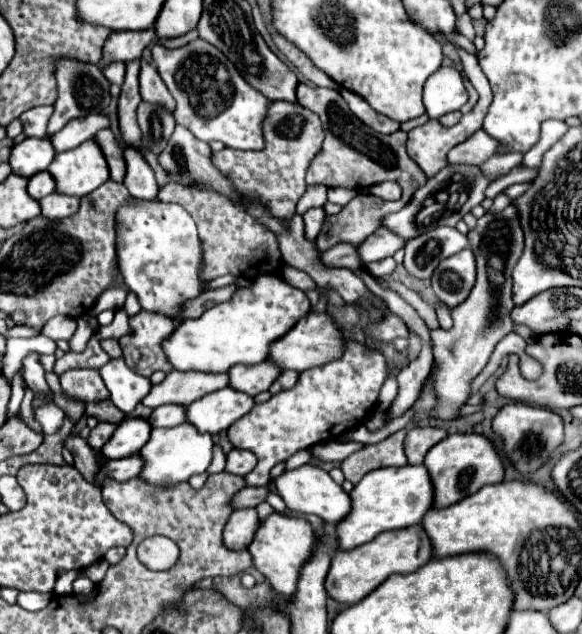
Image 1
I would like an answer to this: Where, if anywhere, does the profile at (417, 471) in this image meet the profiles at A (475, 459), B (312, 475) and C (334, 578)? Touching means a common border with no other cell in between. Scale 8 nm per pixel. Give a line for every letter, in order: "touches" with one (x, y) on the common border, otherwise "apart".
A: touches (432, 482)
B: touches (349, 512)
C: touches (378, 534)

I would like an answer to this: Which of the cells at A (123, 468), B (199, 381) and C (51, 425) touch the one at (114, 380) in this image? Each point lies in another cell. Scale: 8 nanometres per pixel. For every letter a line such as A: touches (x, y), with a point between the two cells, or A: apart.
A: apart
B: touches (147, 393)
C: apart

